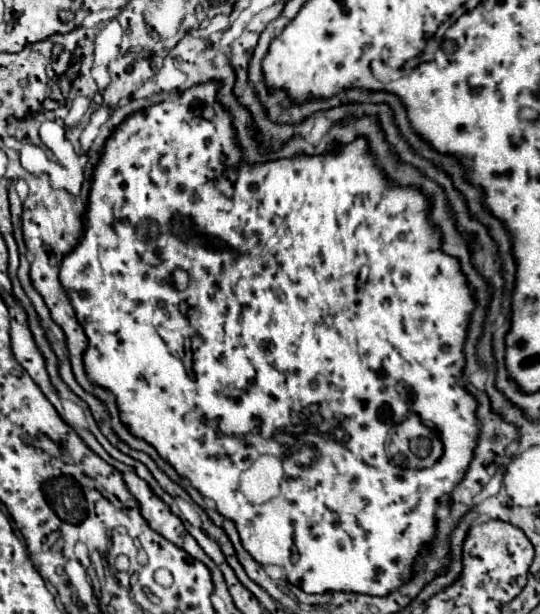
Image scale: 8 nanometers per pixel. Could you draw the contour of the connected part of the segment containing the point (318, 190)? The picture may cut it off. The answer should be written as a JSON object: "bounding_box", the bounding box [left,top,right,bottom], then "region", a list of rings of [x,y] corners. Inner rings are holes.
{"bounding_box":[60,80,480,596],"region":[[[208,80],[180,92],[174,102],[158,102],[138,112],[132,112],[116,126],[116,130],[110,134],[110,138],[104,144],[100,162],[92,172],[92,184],[90,184],[86,212],[84,212],[84,234],[60,264],[60,282],[70,294],[68,298],[76,312],[76,318],[88,338],[88,346],[82,354],[86,376],[94,386],[106,388],[114,394],[120,420],[130,430],[130,434],[154,446],[158,454],[180,476],[188,478],[192,486],[200,490],[200,494],[204,494],[204,498],[214,500],[216,510],[220,510],[224,518],[236,524],[244,550],[248,550],[248,554],[252,554],[252,558],[256,558],[260,566],[268,566],[268,564],[282,566],[286,570],[286,580],[308,594],[324,594],[330,590],[372,594],[372,596],[392,594],[414,578],[414,566],[420,562],[422,550],[434,544],[436,510],[438,506],[448,506],[448,498],[452,498],[452,490],[456,482],[464,478],[468,470],[468,462],[472,462],[472,450],[476,450],[476,434],[480,434],[480,420],[476,418],[476,398],[462,386],[462,370],[466,364],[464,362],[466,330],[468,330],[470,316],[476,308],[474,290],[468,284],[468,278],[464,276],[458,258],[450,258],[450,254],[442,252],[442,232],[430,220],[432,198],[426,196],[418,186],[394,184],[386,176],[386,172],[380,170],[378,164],[374,162],[374,154],[370,150],[366,136],[358,136],[356,140],[340,146],[340,150],[334,150],[330,154],[318,154],[318,156],[298,154],[292,158],[248,164],[244,160],[244,150],[236,138],[232,114],[228,108],[224,108],[218,102],[220,88],[222,84],[218,80]],[[176,268],[184,268],[190,276],[190,284],[184,292],[178,292],[170,284],[170,276]],[[280,404],[282,406],[288,404],[290,411],[297,406],[301,407],[301,412],[309,408],[309,412],[320,414],[324,421],[336,422],[332,414],[334,416],[344,414],[344,434],[348,434],[348,450],[352,438],[352,470],[356,470],[356,482],[340,474],[334,464],[326,466],[326,460],[322,460],[322,456],[316,450],[302,448],[302,452],[294,452],[284,460],[284,494],[280,494],[280,498],[274,498],[266,504],[252,504],[246,500],[238,484],[240,484],[240,474],[250,464],[248,436],[256,434],[256,428],[260,428],[263,438],[273,438],[269,434],[270,428],[272,431],[282,430],[290,423],[290,411],[274,411],[274,427],[272,423],[258,422],[262,414],[256,412],[254,408],[280,406]],[[410,410],[416,412],[424,422],[430,420],[440,440],[444,442],[444,456],[440,458],[440,462],[436,462],[432,468],[426,470],[396,468],[390,462],[388,454],[384,452],[384,440],[390,426],[400,422],[400,418],[410,414]]]}

